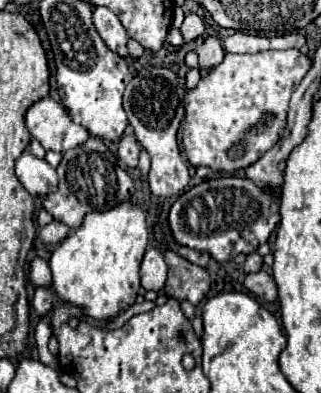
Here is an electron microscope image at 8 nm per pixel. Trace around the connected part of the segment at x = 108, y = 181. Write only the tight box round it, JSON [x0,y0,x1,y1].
[44,137,134,229]

